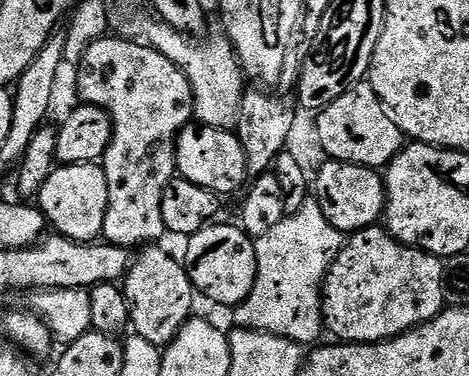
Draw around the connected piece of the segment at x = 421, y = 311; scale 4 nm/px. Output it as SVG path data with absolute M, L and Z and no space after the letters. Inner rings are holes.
M373 226L371 228L363 228L361 232L351 233L345 239L343 248L339 254L331 259L328 274L324 280L323 288L323 309L324 309L324 327L330 333L333 332L335 339L340 342L349 344L379 344L382 340L392 340L396 336L401 336L404 332L408 332L411 328L417 328L419 324L430 322L443 312L446 305L444 303L444 273L446 264L439 256L430 256L427 252L423 252L421 248L411 248L408 244L399 244L388 233L387 227Z

